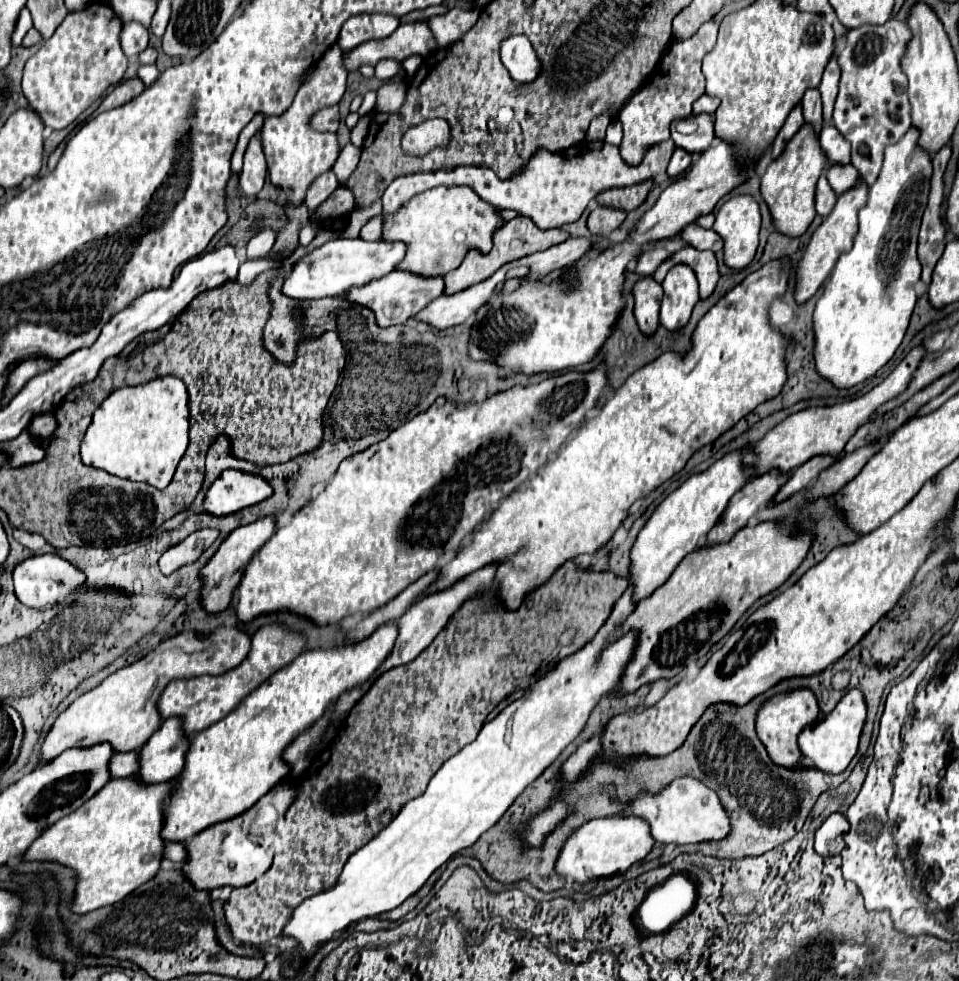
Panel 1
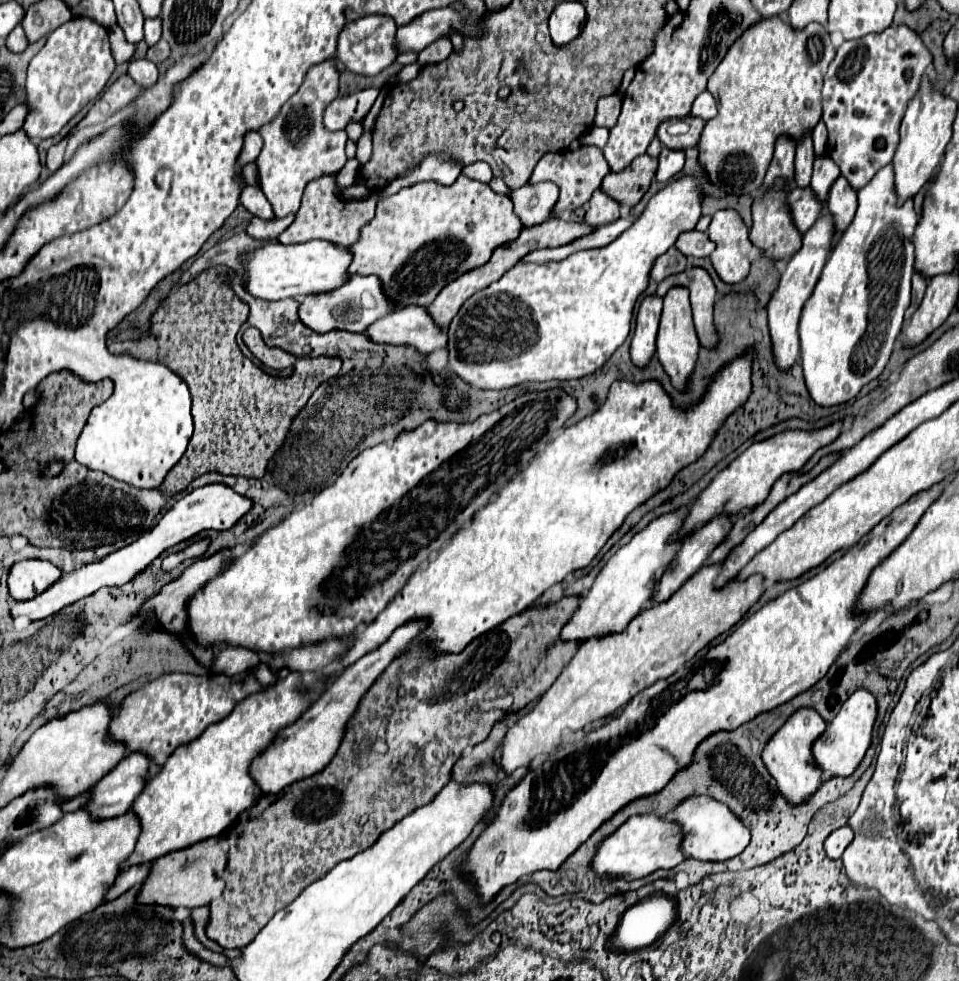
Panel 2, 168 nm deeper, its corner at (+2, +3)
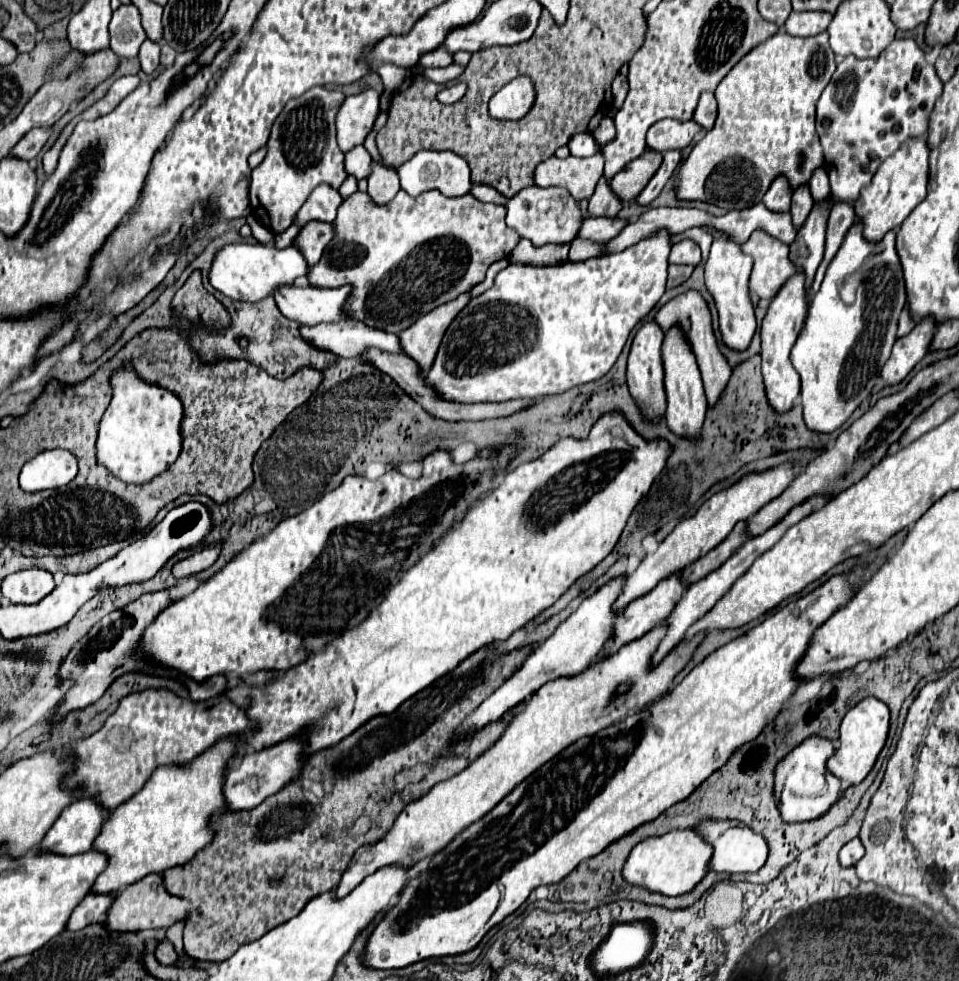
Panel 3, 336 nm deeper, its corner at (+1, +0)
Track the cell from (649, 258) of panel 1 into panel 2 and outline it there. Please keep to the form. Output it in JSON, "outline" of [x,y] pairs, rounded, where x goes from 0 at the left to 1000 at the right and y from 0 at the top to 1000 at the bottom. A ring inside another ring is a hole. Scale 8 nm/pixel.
{"outline":[[[701,252],[692,260],[688,260],[688,264],[684,264],[684,268],[680,272],[680,284],[684,288],[688,288],[697,280],[713,276],[715,270],[717,270],[717,264],[713,260],[709,260],[709,256],[705,256],[705,252]]]}

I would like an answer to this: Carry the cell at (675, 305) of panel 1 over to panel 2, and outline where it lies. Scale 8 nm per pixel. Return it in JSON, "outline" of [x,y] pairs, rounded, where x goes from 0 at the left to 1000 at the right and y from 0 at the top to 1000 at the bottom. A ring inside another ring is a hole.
{"outline":[[[703,293],[697,297],[692,303],[692,317],[690,317],[690,327],[688,327],[688,337],[684,346],[684,364],[694,378],[694,382],[701,388],[701,394],[707,399],[717,399],[719,382],[724,380],[726,366],[728,366],[728,344],[722,327],[722,315],[719,315],[719,305],[717,305],[717,295],[713,293]]]}

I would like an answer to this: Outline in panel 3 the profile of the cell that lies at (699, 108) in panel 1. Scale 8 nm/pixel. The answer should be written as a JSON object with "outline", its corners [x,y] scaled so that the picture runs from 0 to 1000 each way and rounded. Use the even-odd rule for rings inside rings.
{"outline":[[[733,94],[731,100],[729,100],[729,106],[725,110],[723,122],[727,126],[731,126],[735,133],[739,133],[739,130],[743,130],[746,120],[748,120],[748,104],[746,104],[746,98],[741,94]]]}

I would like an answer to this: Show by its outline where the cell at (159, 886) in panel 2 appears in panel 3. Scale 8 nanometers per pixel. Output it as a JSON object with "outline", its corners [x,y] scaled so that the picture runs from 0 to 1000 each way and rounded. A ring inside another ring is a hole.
{"outline":[[[155,891],[120,911],[120,919],[112,932],[109,942],[114,944],[114,948],[122,948],[122,950],[130,950],[130,948],[143,950],[143,948],[155,948],[155,946],[166,946],[166,944],[176,946],[182,940],[193,938],[193,934],[197,932],[197,926],[199,926],[199,917],[180,913],[174,909],[168,891]]]}

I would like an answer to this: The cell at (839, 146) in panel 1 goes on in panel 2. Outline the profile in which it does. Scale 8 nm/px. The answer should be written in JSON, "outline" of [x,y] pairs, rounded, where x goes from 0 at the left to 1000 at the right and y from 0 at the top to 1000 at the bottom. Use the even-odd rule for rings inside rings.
{"outline":[[[853,160],[849,164],[849,178],[847,178],[847,195],[851,195],[851,203],[855,203],[857,211],[861,209],[863,203],[863,195],[868,191],[868,187],[876,180],[876,172],[872,170],[872,166],[868,166],[863,160]]]}

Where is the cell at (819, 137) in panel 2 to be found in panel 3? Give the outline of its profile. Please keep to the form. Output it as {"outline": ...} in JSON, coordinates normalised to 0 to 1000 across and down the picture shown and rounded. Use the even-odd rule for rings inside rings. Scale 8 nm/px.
{"outline":[[[854,169],[852,173],[848,173],[848,179],[844,183],[844,190],[846,190],[846,198],[852,206],[852,202],[864,202],[867,200],[867,194],[864,194],[864,179],[860,175],[858,169]]]}

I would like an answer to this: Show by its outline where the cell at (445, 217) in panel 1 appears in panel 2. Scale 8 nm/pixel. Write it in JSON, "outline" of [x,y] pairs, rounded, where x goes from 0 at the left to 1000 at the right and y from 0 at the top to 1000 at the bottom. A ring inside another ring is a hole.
{"outline":[[[480,178],[467,191],[453,185],[442,185],[394,205],[392,221],[375,233],[375,244],[363,252],[363,256],[367,256],[363,276],[367,276],[367,280],[392,280],[400,293],[400,299],[405,299],[405,305],[409,305],[415,315],[423,311],[446,313],[467,288],[486,276],[509,268],[513,256],[536,246],[542,235],[544,227],[534,213],[532,201],[515,197],[507,187],[488,182],[486,178]]]}

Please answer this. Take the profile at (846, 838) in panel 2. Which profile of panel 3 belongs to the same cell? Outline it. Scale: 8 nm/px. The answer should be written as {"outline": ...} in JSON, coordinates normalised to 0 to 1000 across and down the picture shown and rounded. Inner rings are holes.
{"outline":[[[896,854],[885,856],[885,858],[875,866],[875,879],[877,879],[877,883],[889,883],[889,881],[900,873],[900,869],[902,869],[902,864],[900,864],[900,860],[898,860]]]}

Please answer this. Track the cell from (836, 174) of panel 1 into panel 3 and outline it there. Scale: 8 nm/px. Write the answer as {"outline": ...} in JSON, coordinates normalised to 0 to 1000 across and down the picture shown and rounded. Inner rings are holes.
{"outline":[[[875,204],[869,208],[867,212],[867,220],[864,220],[864,230],[862,230],[862,249],[860,249],[860,261],[852,273],[852,279],[850,279],[850,285],[846,290],[846,300],[850,300],[856,292],[856,285],[860,281],[860,275],[864,271],[864,267],[869,265],[869,261],[873,259],[877,247],[879,247],[879,241],[881,236],[885,234],[885,230],[892,226],[892,214],[889,214],[889,208],[881,206],[881,204]]]}

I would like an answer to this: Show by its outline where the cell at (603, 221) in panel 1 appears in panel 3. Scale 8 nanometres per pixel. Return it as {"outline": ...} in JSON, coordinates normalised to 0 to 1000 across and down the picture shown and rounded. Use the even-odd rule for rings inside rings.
{"outline":[[[627,181],[627,186],[620,192],[620,198],[614,204],[614,220],[643,220],[643,216],[648,214],[648,204],[637,196],[635,186],[631,181]]]}

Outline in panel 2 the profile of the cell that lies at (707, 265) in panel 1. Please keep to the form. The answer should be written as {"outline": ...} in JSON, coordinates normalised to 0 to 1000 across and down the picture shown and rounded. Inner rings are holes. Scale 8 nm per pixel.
{"outline":[[[717,272],[713,278],[707,278],[707,280],[692,284],[686,291],[686,303],[692,303],[701,293],[707,293],[707,291],[715,293],[719,297],[724,331],[726,331],[726,339],[730,344],[730,352],[736,356],[747,354],[749,339],[745,333],[745,323],[742,323],[747,293],[745,293],[740,280],[734,274]]]}

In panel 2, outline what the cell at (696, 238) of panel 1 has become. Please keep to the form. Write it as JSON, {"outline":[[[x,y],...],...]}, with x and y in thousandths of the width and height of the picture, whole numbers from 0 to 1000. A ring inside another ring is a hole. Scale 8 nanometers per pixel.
{"outline":[[[726,233],[711,238],[705,246],[705,254],[715,262],[738,262],[745,256],[745,252],[747,250],[738,244],[738,240]]]}

